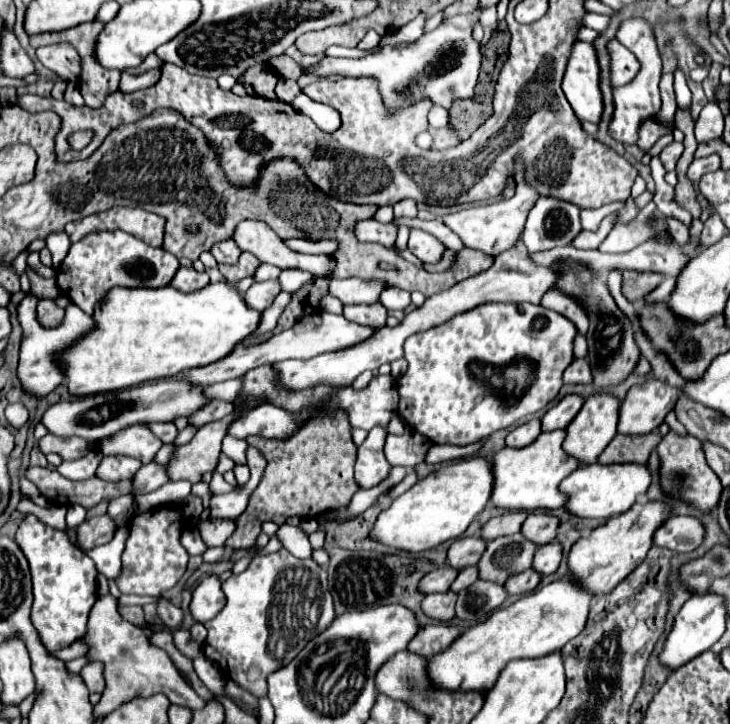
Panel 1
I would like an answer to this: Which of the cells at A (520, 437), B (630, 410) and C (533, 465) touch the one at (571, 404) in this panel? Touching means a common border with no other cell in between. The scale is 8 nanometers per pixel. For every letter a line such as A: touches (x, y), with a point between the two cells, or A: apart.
A: touches (541, 424)
B: apart
C: touches (554, 429)

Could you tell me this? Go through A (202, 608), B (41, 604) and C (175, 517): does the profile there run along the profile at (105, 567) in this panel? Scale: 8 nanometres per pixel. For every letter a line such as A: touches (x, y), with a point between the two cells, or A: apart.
A: apart
B: touches (93, 561)
C: touches (122, 551)

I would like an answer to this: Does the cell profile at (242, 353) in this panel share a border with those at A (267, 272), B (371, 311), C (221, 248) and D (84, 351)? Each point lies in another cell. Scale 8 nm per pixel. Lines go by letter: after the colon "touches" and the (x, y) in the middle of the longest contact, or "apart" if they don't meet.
A: apart
B: touches (357, 322)
C: apart
D: touches (214, 362)

